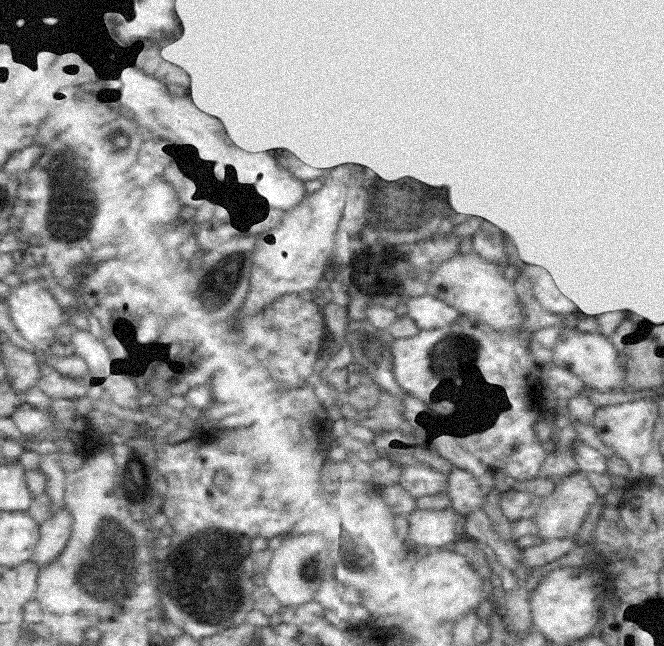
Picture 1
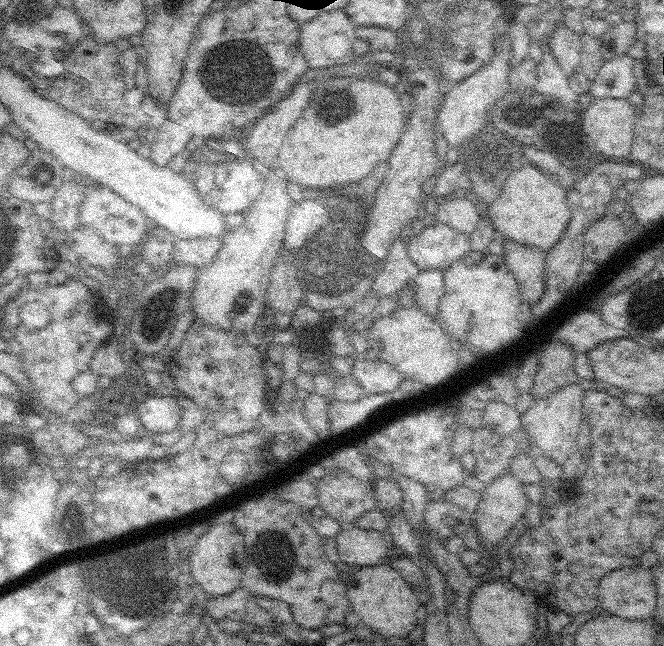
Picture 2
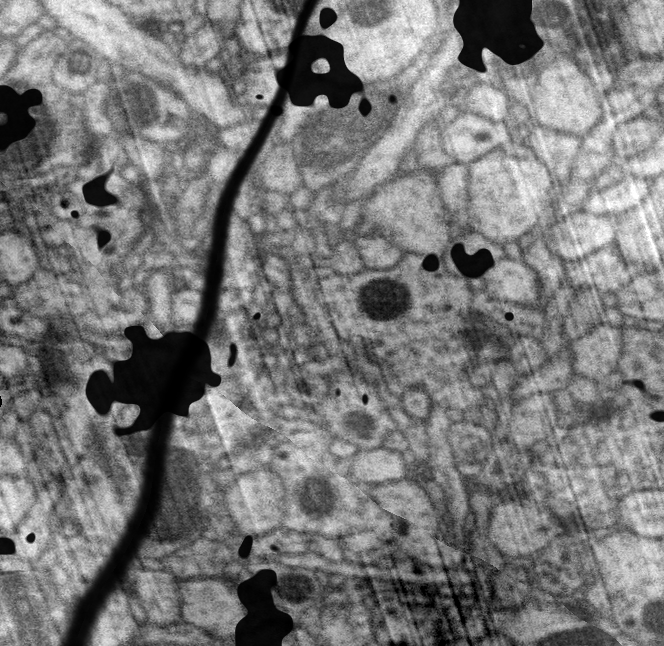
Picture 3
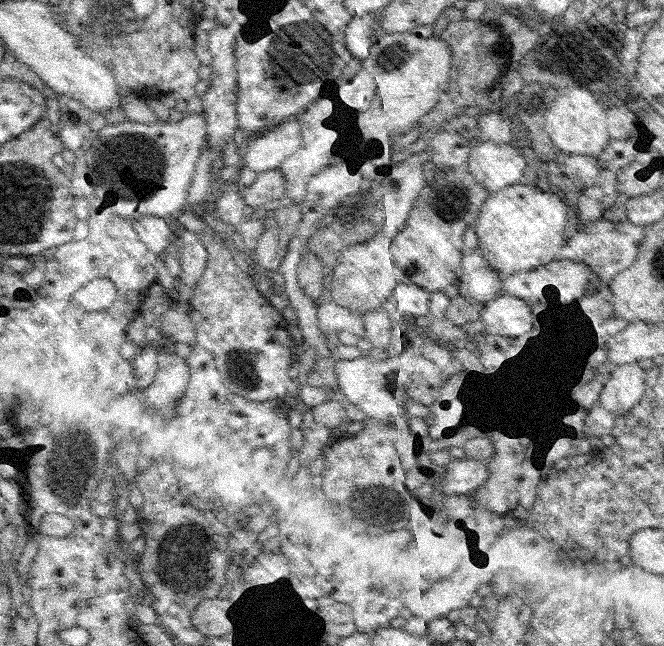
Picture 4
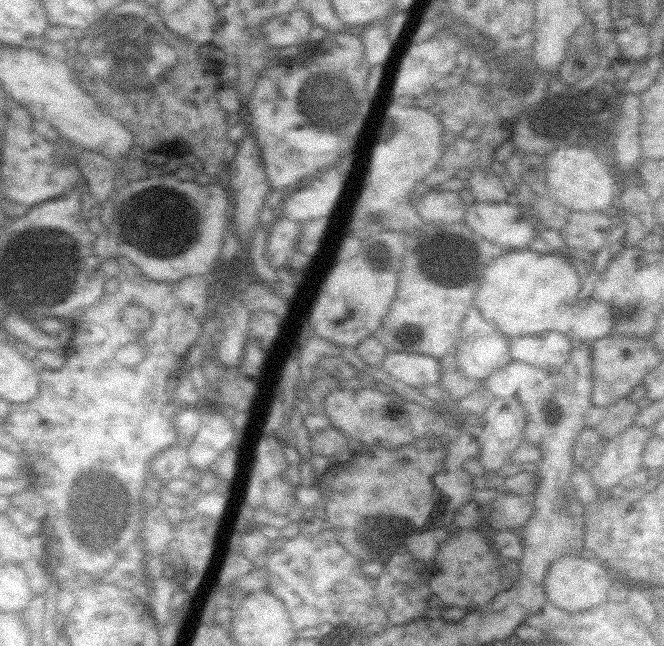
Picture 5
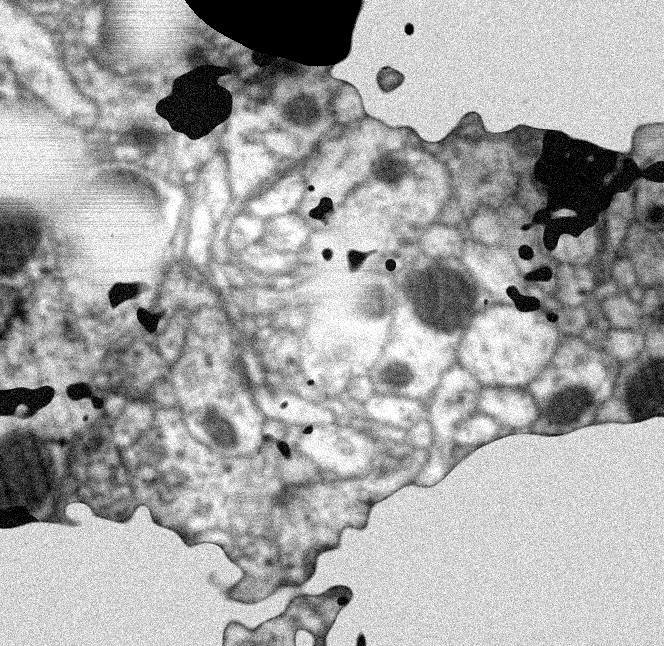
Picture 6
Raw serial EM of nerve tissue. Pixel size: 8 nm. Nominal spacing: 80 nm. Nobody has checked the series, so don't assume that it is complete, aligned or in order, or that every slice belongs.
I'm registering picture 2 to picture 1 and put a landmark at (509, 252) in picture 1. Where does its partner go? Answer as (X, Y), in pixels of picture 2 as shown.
(448, 311)

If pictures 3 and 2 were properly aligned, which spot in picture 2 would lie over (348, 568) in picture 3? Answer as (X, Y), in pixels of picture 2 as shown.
(302, 633)

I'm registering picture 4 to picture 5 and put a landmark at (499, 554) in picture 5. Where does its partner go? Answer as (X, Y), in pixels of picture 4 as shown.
(445, 520)

